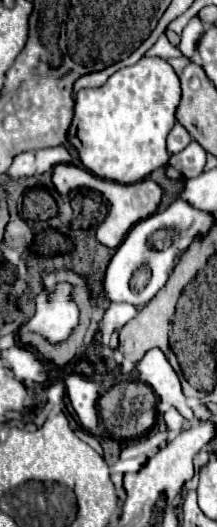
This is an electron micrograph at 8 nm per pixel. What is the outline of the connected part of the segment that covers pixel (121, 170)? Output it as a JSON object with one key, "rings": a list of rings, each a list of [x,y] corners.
{"rings":[[[144,56],[132,66],[112,74],[100,88],[76,92],[72,128],[80,144],[72,144],[90,172],[118,184],[144,180],[156,168],[168,164],[166,136],[176,124],[180,84],[174,68],[162,58]]]}

